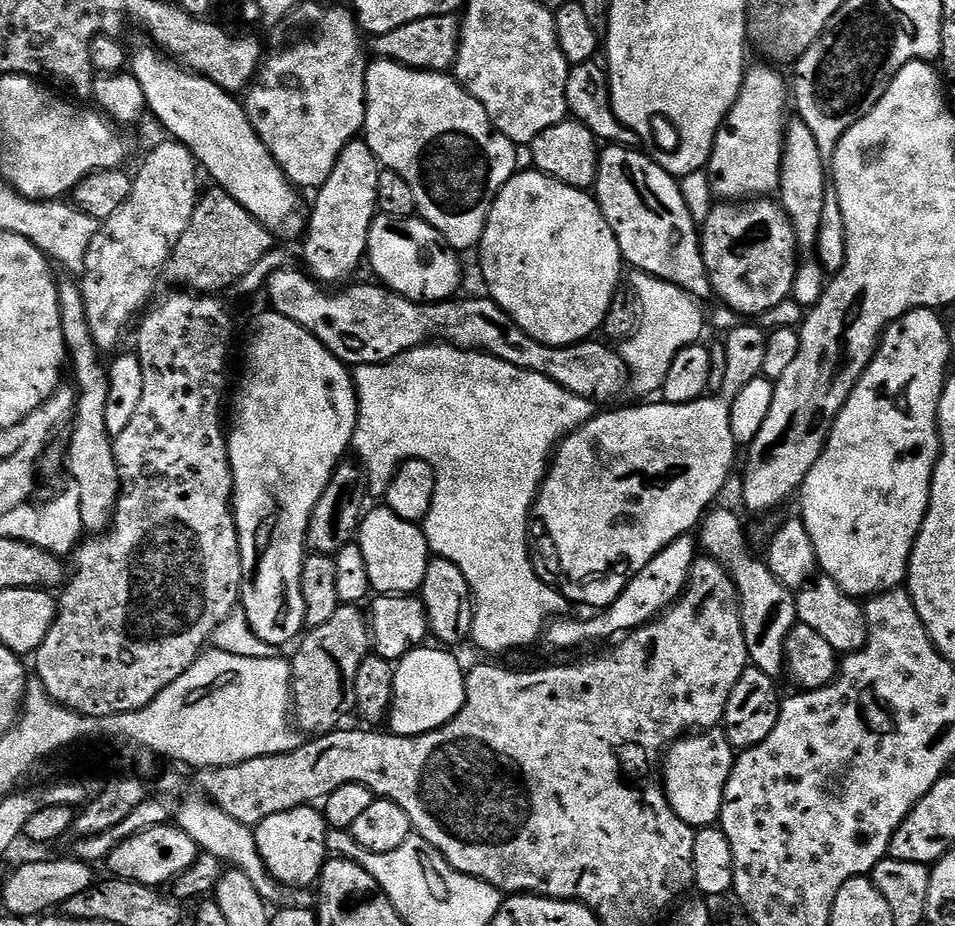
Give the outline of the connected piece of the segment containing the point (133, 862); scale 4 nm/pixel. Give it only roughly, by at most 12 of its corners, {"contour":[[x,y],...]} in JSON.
{"contour":[[171,823],[108,852],[109,873],[154,889],[192,868],[198,841]]}

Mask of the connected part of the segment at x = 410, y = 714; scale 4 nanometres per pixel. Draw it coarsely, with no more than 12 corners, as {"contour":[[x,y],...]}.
{"contour":[[443,647],[395,665],[393,736],[446,726],[466,702],[465,669]]}

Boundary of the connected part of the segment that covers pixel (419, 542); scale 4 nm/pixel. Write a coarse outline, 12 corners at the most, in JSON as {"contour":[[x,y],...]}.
{"contour":[[387,506],[365,511],[358,543],[372,592],[416,594],[428,540]]}

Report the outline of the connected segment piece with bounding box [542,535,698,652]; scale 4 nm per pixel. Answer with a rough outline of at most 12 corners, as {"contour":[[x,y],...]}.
{"contour":[[698,544],[666,546],[589,620],[556,618],[556,652],[651,624],[679,600]]}

